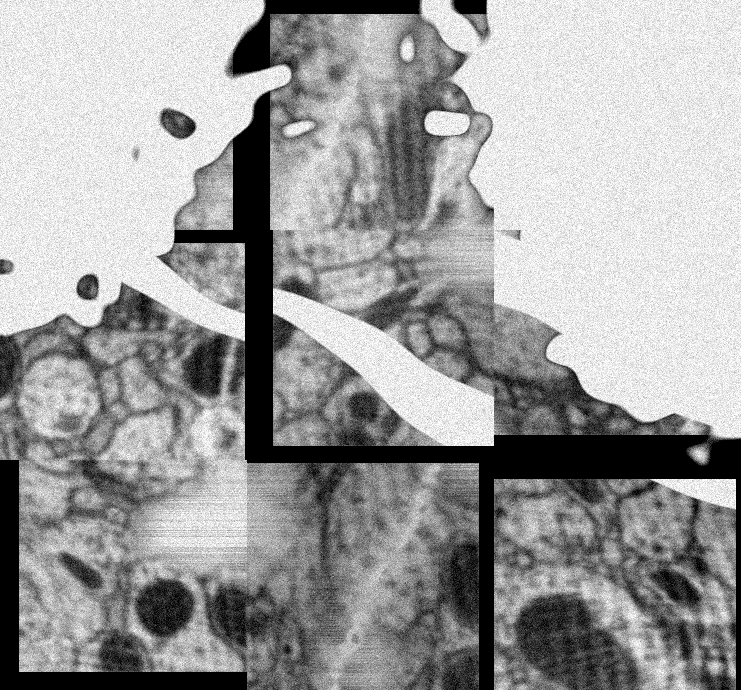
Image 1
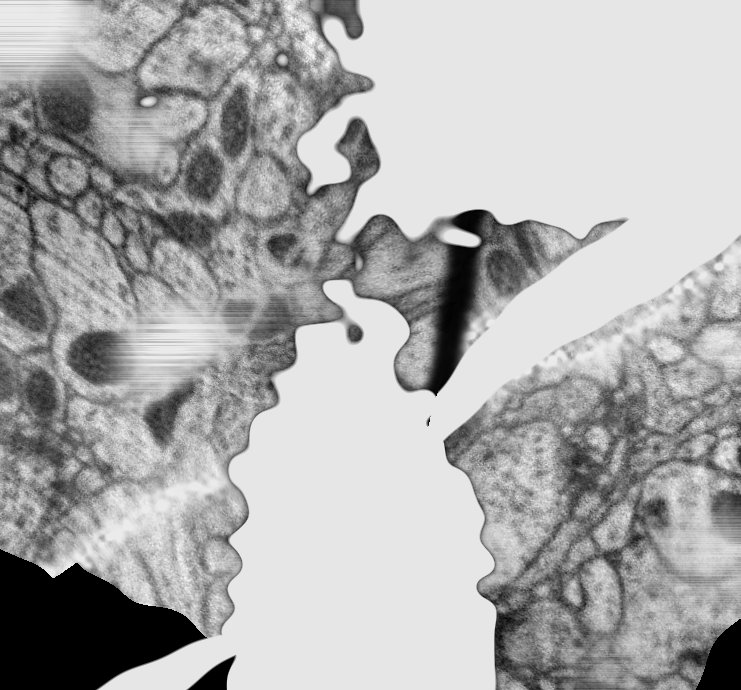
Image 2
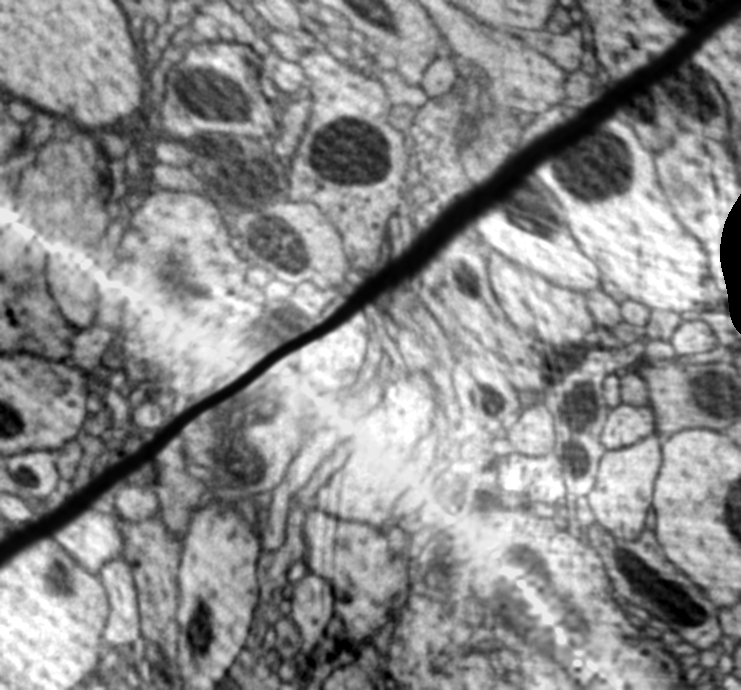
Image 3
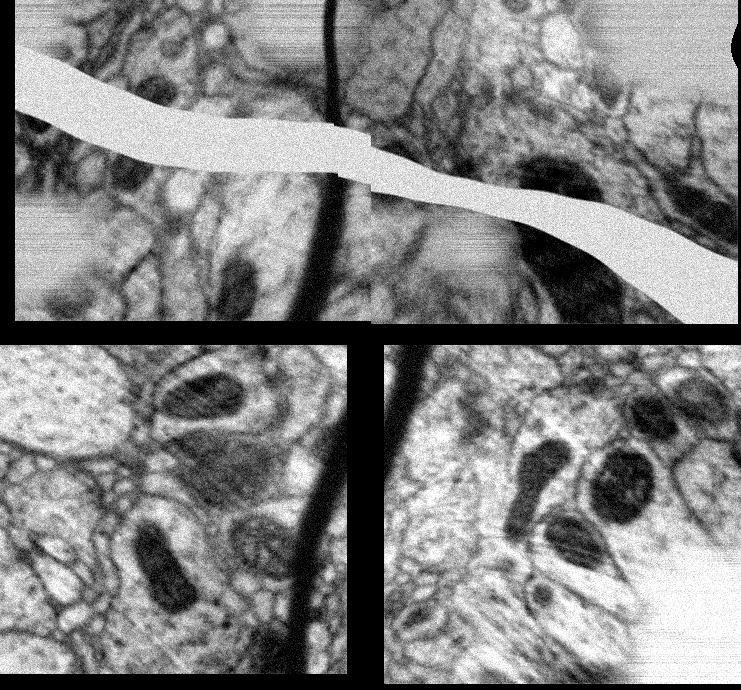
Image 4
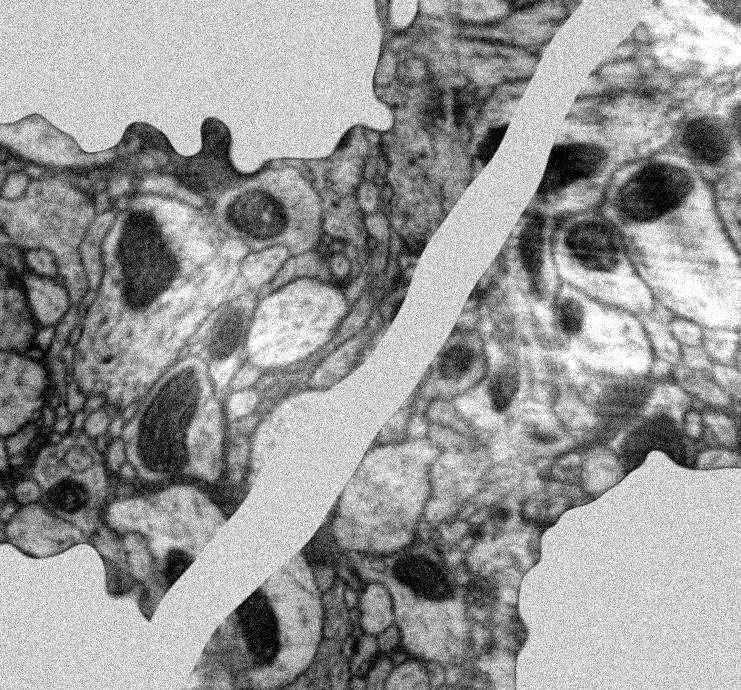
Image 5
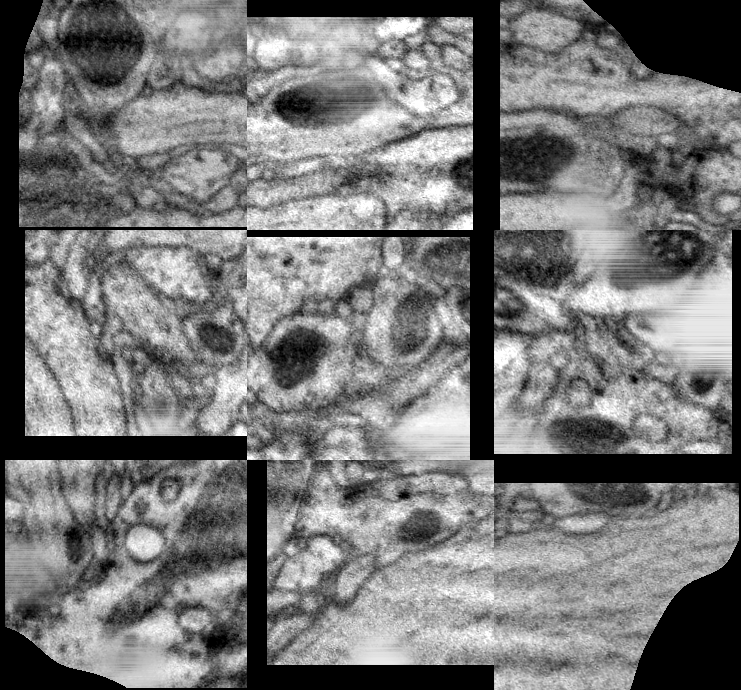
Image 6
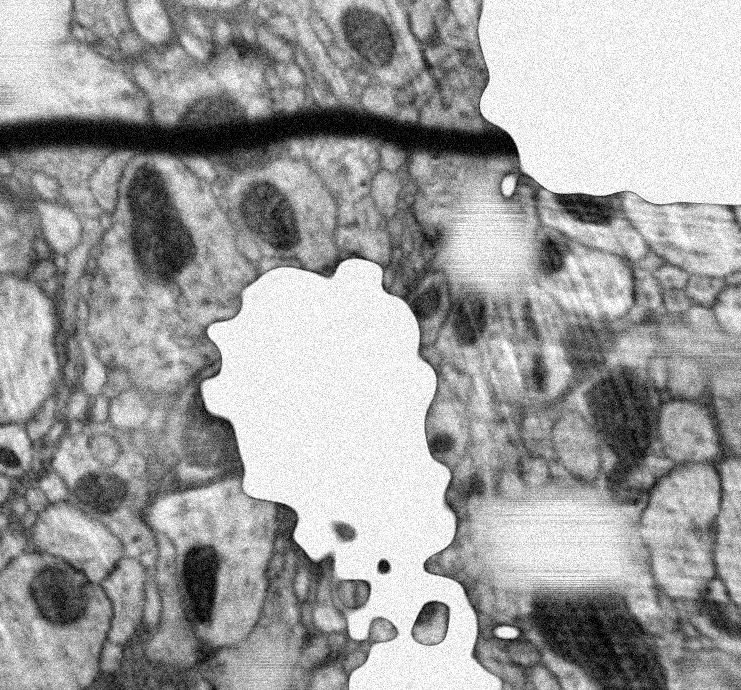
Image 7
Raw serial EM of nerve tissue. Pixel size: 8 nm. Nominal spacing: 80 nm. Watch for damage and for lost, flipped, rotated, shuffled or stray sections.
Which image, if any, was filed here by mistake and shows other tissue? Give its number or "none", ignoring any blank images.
6

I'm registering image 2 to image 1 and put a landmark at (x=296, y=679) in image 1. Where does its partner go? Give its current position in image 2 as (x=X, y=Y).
(x=642, y=444)

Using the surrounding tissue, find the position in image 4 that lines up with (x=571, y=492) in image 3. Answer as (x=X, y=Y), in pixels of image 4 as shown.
(x=601, y=109)

